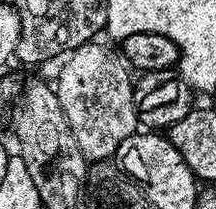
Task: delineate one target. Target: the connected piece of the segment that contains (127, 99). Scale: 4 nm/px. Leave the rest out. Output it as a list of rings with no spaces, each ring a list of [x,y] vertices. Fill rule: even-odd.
[[[99,41],[82,43],[62,60],[59,80],[53,83],[55,96],[61,101],[61,109],[69,121],[69,129],[73,129],[81,153],[91,161],[110,160],[121,141],[136,134],[140,126],[133,105],[135,84],[132,72],[116,52],[115,55]]]

